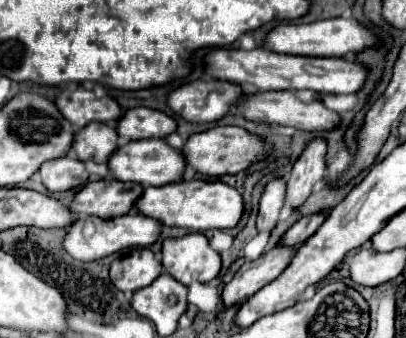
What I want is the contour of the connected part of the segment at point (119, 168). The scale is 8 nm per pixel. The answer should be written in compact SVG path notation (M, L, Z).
M147 139L147 141L131 141L125 147L119 147L109 159L109 171L119 181L141 183L143 187L151 185L167 185L183 181L187 161L183 151L173 149L165 139Z

